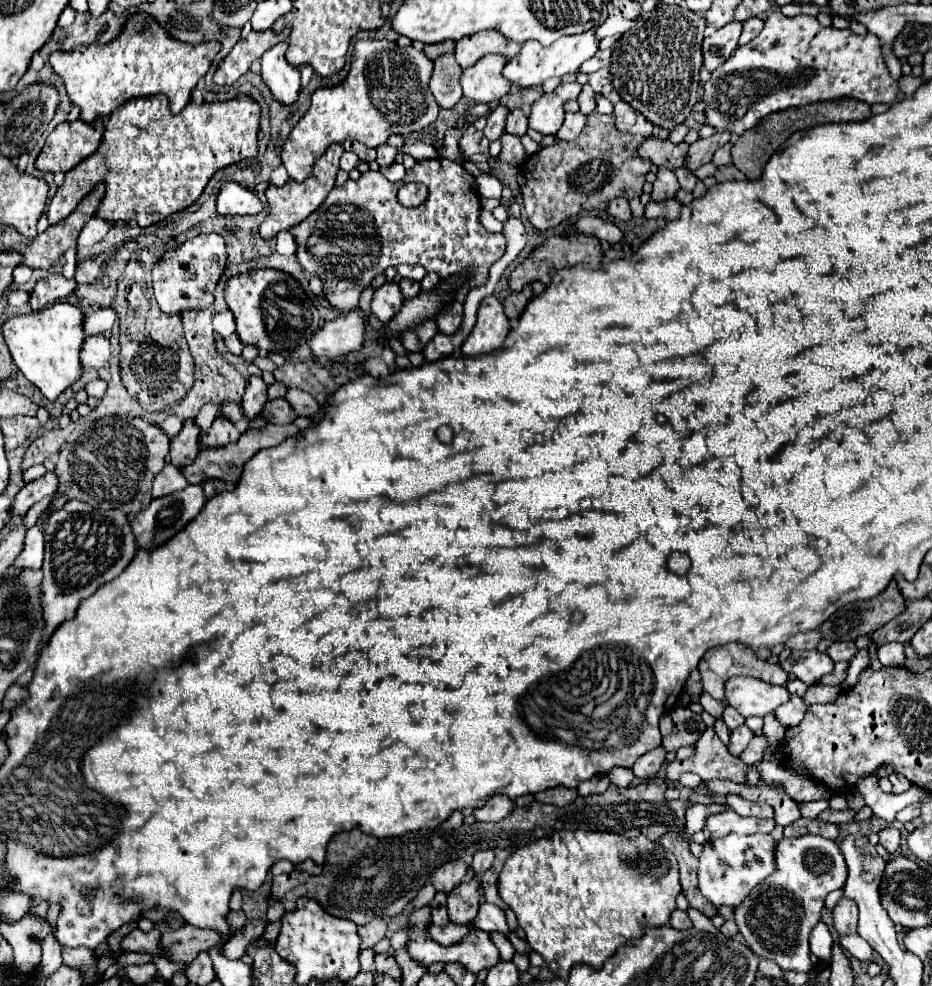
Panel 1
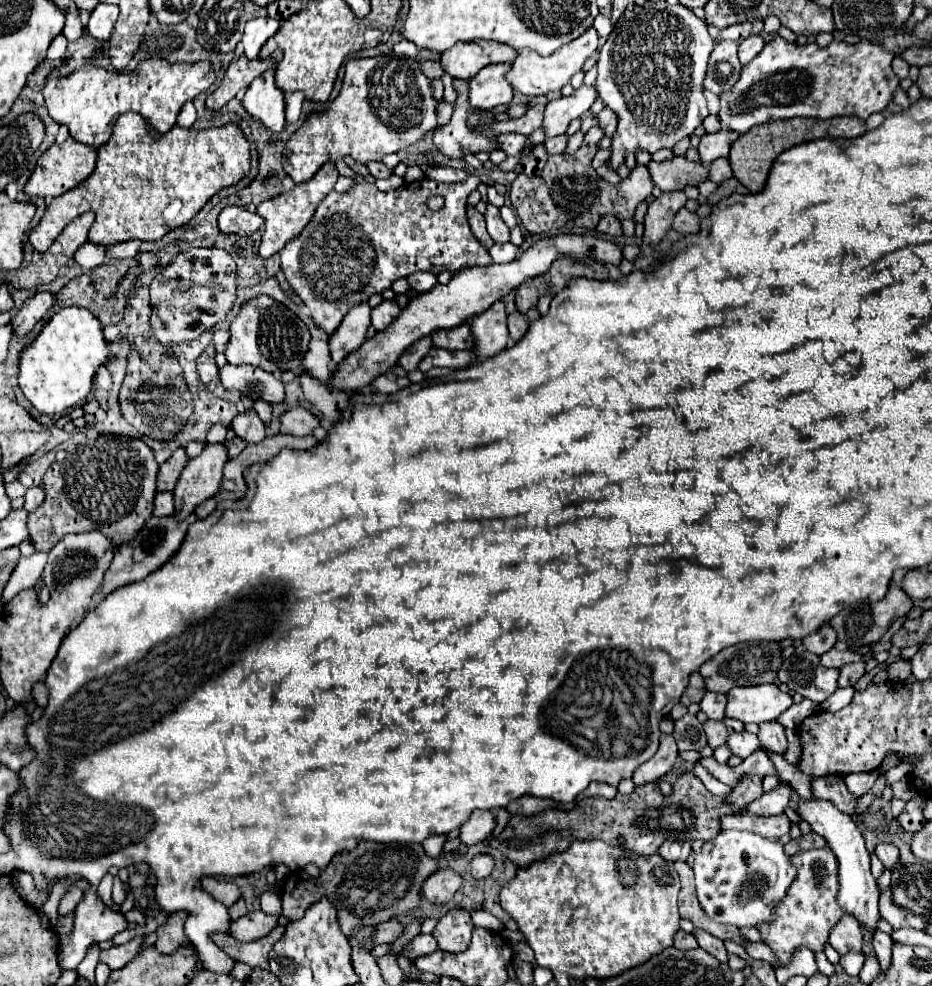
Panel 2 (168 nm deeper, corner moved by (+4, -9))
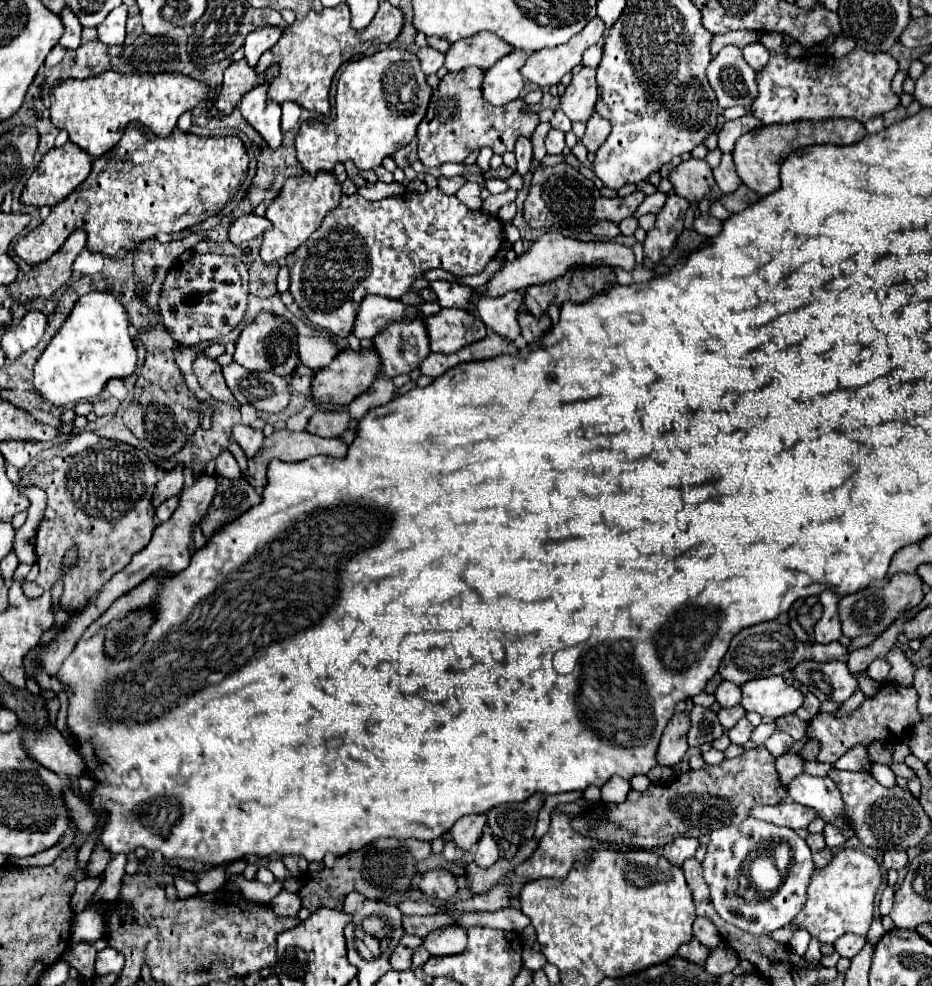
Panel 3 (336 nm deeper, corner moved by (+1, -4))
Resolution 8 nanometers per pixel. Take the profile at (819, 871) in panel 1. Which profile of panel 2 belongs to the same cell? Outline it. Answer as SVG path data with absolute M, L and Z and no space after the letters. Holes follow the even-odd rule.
M828 847L800 851L790 857L790 863L796 869L796 879L792 881L786 895L776 905L776 911L772 913L772 921L756 927L762 935L762 941L776 955L776 961L772 963L774 969L788 967L792 963L792 957L798 947L822 951L824 943L828 941L828 933L830 933L832 925L838 923L838 919L844 915L844 911L836 903L838 863Z

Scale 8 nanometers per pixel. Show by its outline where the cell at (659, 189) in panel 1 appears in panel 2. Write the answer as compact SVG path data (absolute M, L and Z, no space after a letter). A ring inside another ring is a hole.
M670 191L662 193L658 199L654 199L648 205L648 213L644 219L644 241L646 243L658 243L666 231L670 229L670 223L678 209L682 209L686 203L686 195L682 191Z

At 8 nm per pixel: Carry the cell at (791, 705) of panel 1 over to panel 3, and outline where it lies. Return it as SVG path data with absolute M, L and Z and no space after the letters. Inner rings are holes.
M773 732L773 736L765 742L765 748L777 758L777 756L785 754L793 746L793 742L795 740L789 734L785 734L785 732Z

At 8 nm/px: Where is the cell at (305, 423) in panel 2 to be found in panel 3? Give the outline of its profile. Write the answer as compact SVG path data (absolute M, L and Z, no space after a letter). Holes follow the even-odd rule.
M317 412L311 416L307 432L323 436L323 438L339 438L349 428L351 416L349 412Z

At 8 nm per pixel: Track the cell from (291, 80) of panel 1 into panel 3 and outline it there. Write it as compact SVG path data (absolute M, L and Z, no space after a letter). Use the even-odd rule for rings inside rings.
M257 86L255 90L249 90L241 98L239 110L241 116L263 136L271 150L277 150L281 146L281 106L267 98L267 86Z

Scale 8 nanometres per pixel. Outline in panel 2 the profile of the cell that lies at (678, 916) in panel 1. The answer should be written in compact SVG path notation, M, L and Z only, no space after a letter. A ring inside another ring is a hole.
M678 929L678 933L674 935L674 947L676 949L694 949L694 947L698 947L698 943L696 943L692 933L686 933L686 931Z

